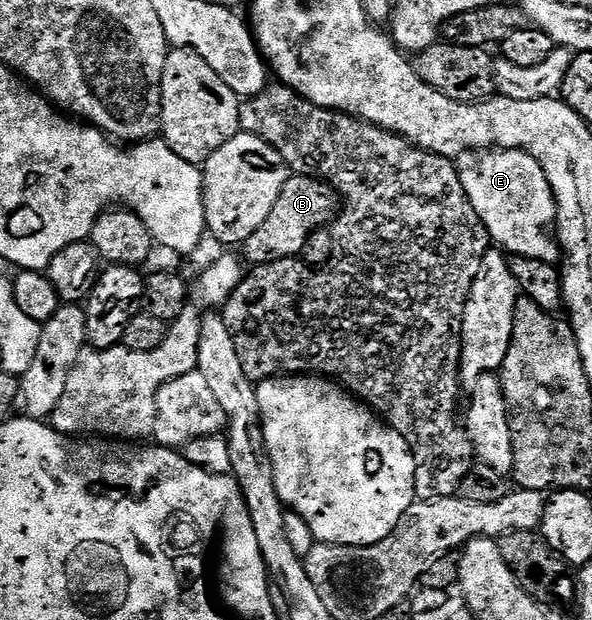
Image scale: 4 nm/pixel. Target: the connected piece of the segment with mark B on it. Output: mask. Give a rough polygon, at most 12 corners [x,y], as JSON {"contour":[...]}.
{"contour":[[291,174],[268,221],[241,244],[257,265],[301,256],[336,195]]}

